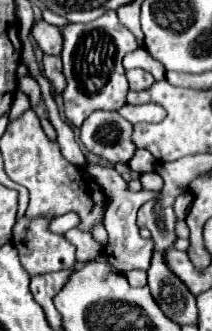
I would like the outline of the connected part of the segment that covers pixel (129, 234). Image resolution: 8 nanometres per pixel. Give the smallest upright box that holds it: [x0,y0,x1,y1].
[86,162,160,274]

